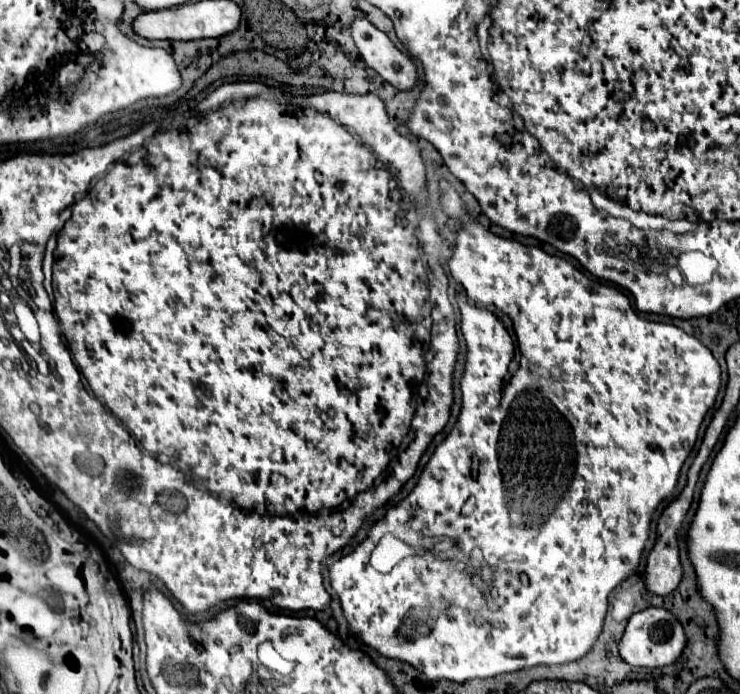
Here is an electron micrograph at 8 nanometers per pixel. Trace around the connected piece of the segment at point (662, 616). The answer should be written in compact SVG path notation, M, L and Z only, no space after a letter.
M648 607L628 619L624 637L620 641L620 655L634 667L664 667L672 665L682 655L682 651L686 649L686 641L688 639L684 627L672 611L664 607Z

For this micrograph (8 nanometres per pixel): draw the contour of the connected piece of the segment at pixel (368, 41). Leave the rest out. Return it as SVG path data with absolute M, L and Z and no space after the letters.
M356 17L350 25L352 39L370 69L396 89L412 89L416 83L416 67L408 55L398 51L388 35L376 29L366 17Z

